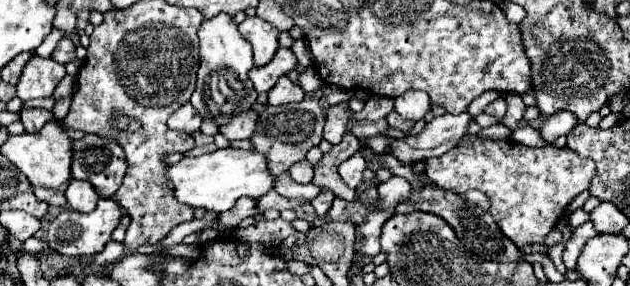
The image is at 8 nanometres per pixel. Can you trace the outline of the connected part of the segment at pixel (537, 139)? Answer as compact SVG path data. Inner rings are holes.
M530 125L522 129L516 129L512 132L511 140L515 143L521 143L530 147L544 145L544 139L539 135L539 132L533 129Z

